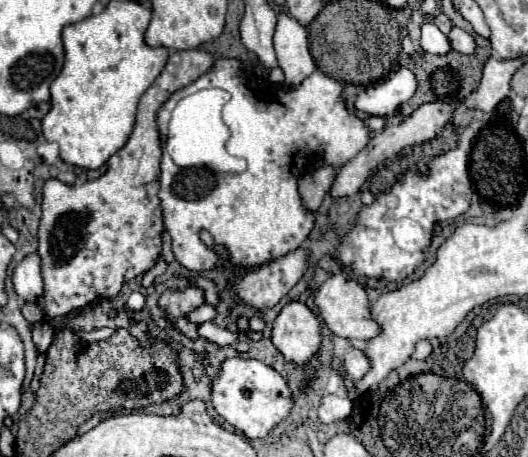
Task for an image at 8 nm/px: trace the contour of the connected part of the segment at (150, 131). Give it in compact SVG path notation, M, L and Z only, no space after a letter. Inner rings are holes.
M206 49L172 51L166 67L142 95L134 133L128 143L110 157L108 171L84 185L64 185L58 179L44 183L42 221L38 229L38 253L42 257L46 317L62 317L86 307L96 297L114 297L120 287L154 267L162 249L162 211L158 201L158 173L162 145L156 127L156 111L174 91L190 85L214 67L214 55Z

